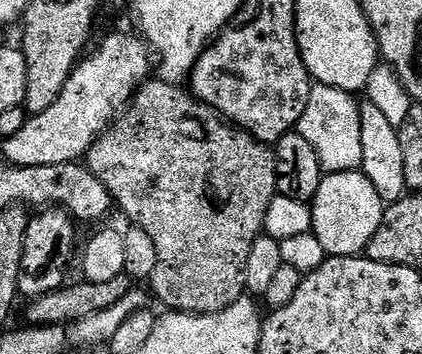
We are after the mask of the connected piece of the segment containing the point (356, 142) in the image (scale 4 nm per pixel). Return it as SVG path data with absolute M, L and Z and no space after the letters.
M321 84L310 87L308 108L304 108L304 116L300 116L296 133L304 136L316 156L320 156L320 164L326 174L339 174L361 170L364 160L364 140L362 139L362 107L359 99L351 91L332 88Z

